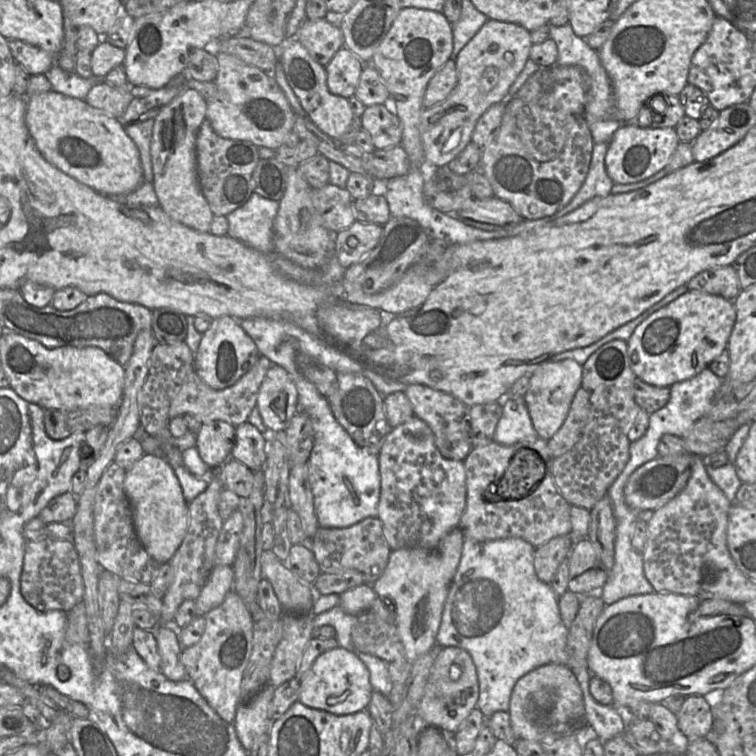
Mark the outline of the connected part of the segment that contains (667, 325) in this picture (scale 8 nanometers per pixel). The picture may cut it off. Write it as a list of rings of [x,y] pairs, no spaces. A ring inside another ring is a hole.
[[[689,290],[636,327],[627,342],[632,369],[642,381],[657,387],[691,379],[727,348],[735,322],[733,300]]]

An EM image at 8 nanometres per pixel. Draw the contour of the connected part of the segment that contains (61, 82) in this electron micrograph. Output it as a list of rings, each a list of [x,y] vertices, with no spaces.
[[[56,63],[44,75],[51,83],[51,90],[83,100],[86,98],[89,90],[101,80],[94,78],[94,76],[83,78],[76,72],[67,72],[56,65]]]

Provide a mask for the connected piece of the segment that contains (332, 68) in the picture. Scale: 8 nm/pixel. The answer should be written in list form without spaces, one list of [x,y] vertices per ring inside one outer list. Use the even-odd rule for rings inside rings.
[[[347,47],[339,49],[325,66],[330,93],[346,99],[353,96],[365,65]]]

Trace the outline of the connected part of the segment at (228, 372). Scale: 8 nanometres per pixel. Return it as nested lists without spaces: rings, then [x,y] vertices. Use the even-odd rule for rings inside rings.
[[[222,316],[213,319],[208,330],[203,333],[200,345],[195,354],[195,371],[199,377],[211,388],[222,390],[234,385],[257,362],[260,354],[255,342],[243,330],[238,320],[231,316]]]

